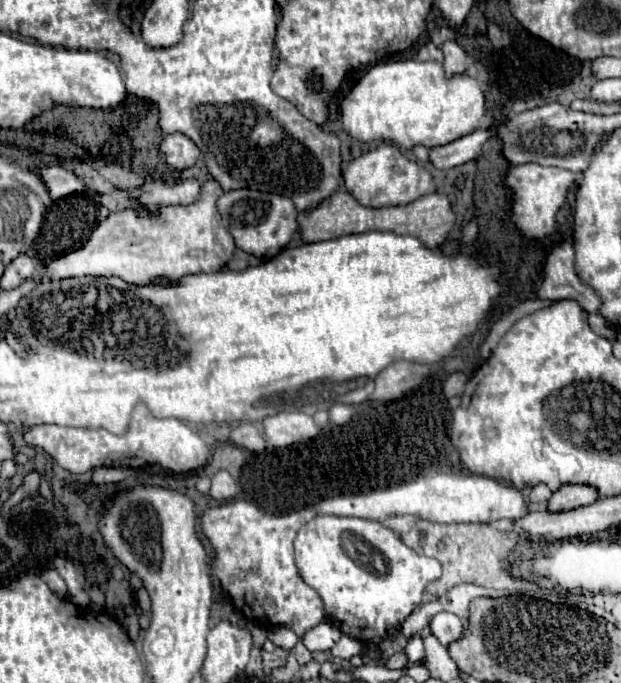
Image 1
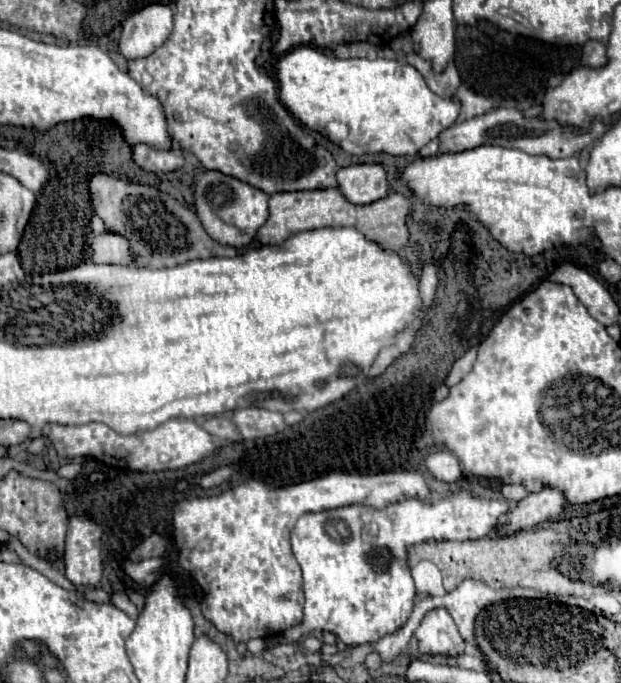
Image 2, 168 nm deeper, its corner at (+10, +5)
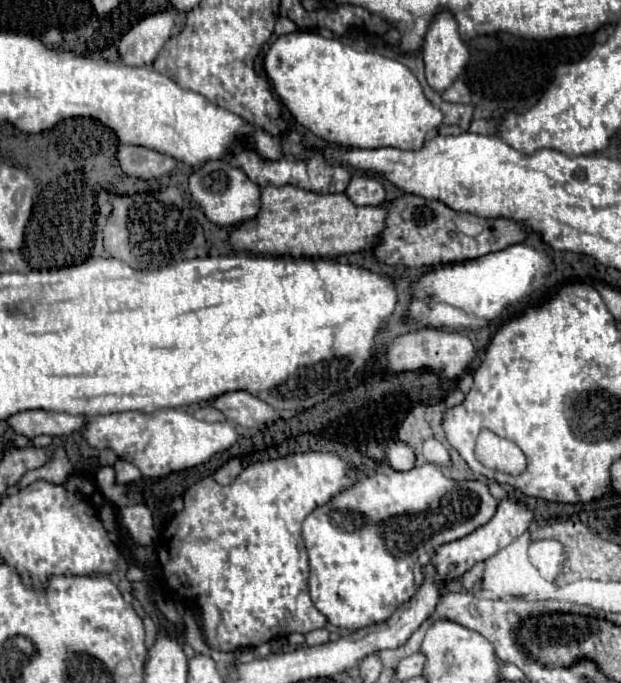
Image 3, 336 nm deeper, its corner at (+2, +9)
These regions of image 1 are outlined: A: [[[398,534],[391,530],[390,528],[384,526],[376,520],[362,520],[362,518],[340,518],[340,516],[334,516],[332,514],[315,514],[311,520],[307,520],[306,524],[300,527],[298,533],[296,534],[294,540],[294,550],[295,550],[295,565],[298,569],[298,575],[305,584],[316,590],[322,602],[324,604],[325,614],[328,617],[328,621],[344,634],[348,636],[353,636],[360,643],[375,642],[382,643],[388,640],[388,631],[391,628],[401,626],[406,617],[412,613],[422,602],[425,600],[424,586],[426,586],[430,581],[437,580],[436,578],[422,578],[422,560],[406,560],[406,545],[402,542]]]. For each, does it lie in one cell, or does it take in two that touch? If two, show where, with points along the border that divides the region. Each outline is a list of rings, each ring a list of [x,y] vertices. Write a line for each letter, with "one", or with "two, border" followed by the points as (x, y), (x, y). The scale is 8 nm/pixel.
A: one

